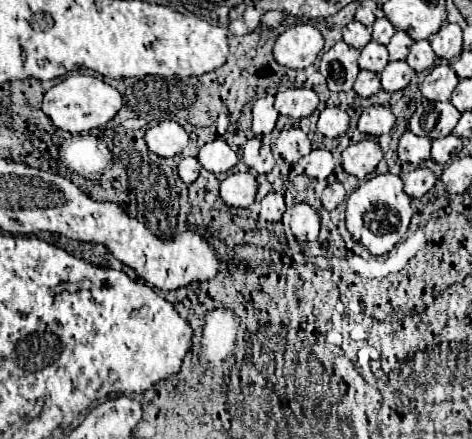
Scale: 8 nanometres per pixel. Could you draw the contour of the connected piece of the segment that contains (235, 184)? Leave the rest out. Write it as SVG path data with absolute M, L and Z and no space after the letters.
M233 173L229 175L219 189L221 199L231 207L249 207L255 201L257 181L253 173Z

